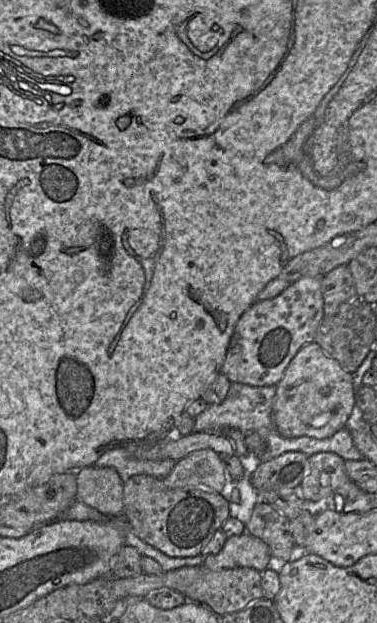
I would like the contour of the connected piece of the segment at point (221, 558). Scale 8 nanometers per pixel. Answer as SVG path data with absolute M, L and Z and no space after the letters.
M248 532L228 537L222 549L204 558L202 565L210 570L249 567L260 572L268 567L269 546Z

